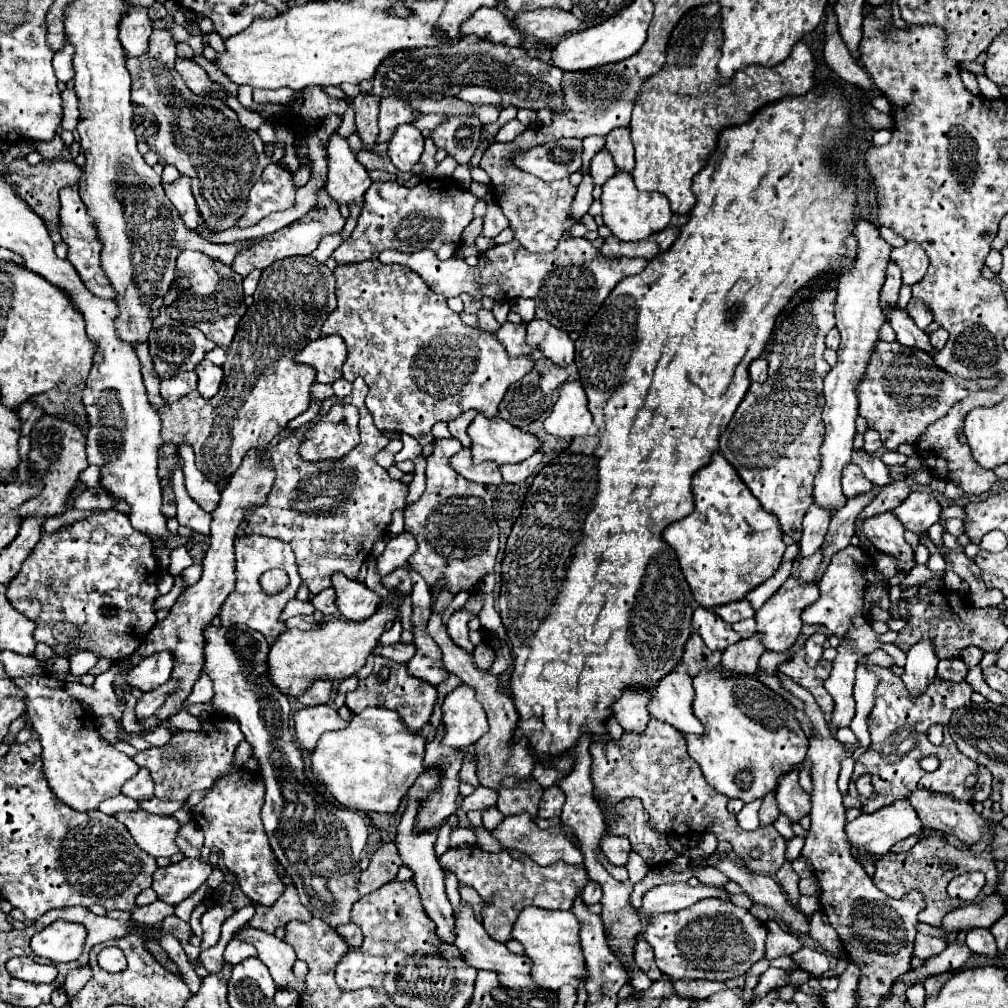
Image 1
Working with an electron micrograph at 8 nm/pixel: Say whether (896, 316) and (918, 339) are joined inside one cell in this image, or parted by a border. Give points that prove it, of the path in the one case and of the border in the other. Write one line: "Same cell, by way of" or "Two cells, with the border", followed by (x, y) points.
Same cell, by way of (915, 332)

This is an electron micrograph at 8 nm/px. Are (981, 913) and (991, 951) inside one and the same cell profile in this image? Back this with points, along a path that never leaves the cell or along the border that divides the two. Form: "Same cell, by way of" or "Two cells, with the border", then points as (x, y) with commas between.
Two cells, with the border (967, 932), (969, 929), (976, 929), (977, 927), (990, 928)

